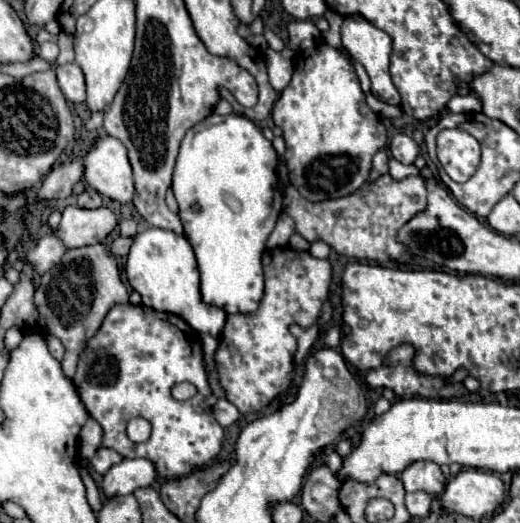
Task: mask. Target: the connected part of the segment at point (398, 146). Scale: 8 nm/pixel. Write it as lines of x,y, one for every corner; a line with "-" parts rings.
405,133
393,135
393,139
391,139
391,143
389,143
389,149
391,149
391,155
393,155
397,161
401,161
403,165
413,165
415,157
419,155
417,143
415,143
411,137
407,137

